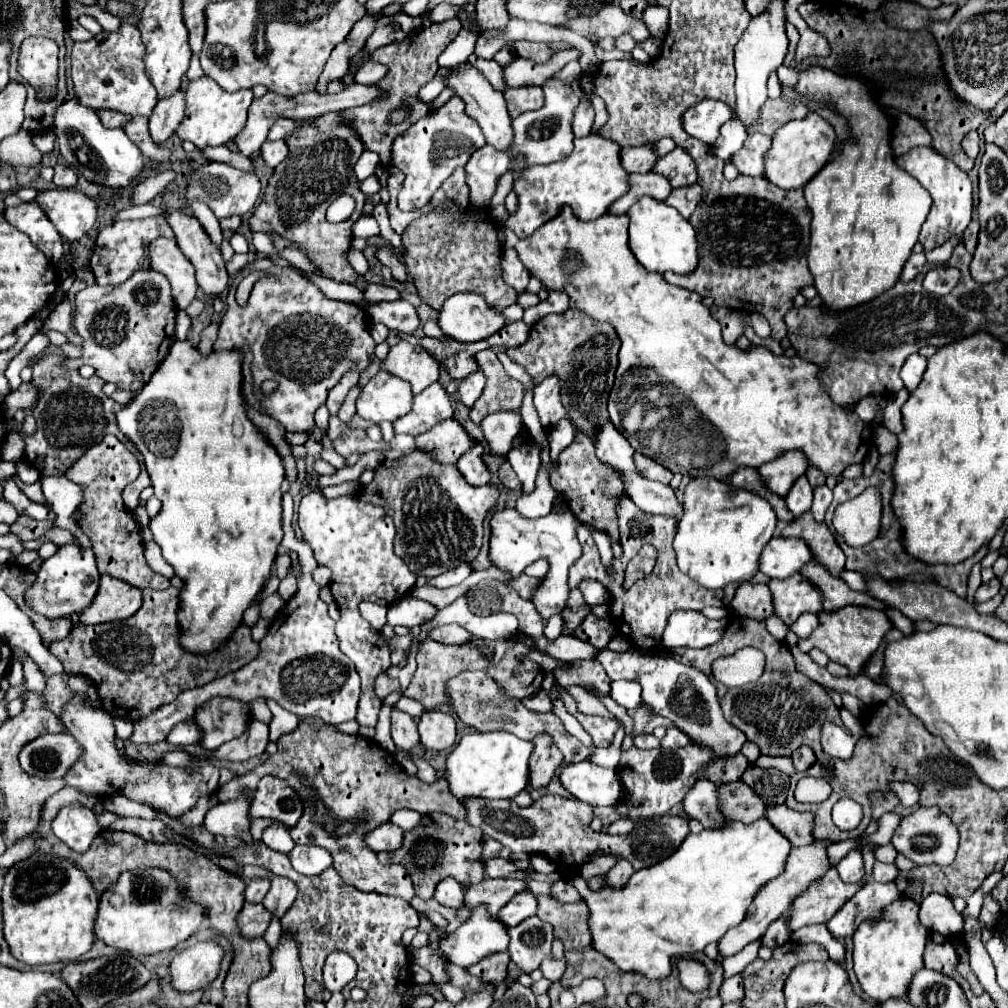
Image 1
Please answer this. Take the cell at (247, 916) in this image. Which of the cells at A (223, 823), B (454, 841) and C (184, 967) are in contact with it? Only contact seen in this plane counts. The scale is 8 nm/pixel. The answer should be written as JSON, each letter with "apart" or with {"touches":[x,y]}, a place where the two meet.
{"A":"apart","B":"apart","C":"apart"}

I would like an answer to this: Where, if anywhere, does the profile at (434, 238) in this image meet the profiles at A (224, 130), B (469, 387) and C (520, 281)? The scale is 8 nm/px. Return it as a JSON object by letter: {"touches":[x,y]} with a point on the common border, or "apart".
{"A":"apart","B":"apart","C":{"touches":[502,275]}}

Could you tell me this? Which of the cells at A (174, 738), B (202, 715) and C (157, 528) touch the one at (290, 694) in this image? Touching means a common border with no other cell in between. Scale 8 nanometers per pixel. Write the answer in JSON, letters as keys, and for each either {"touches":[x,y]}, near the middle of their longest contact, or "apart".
{"A":{"touches":[175,724]},"B":{"touches":[216,697]},"C":{"touches":[281,519]}}

